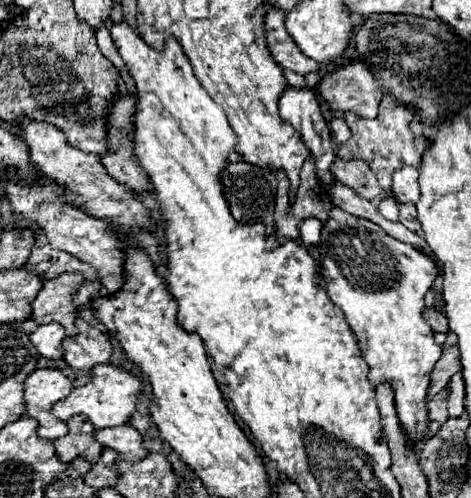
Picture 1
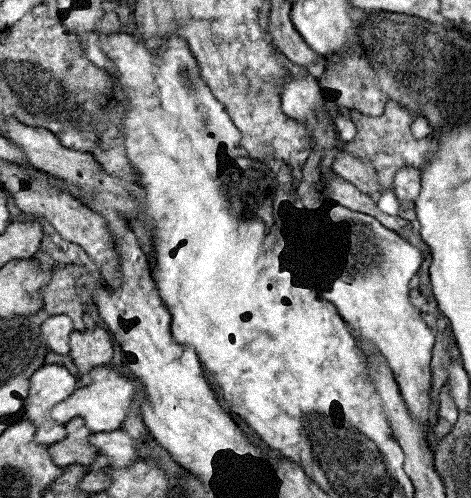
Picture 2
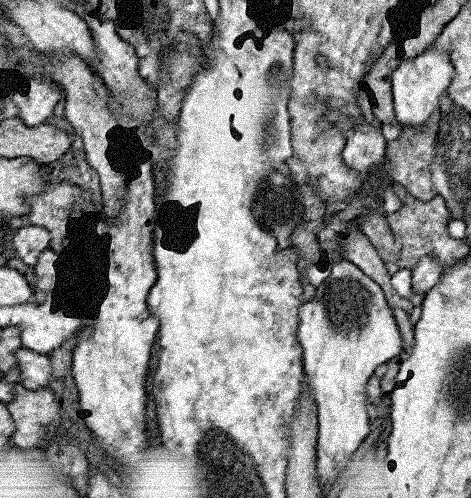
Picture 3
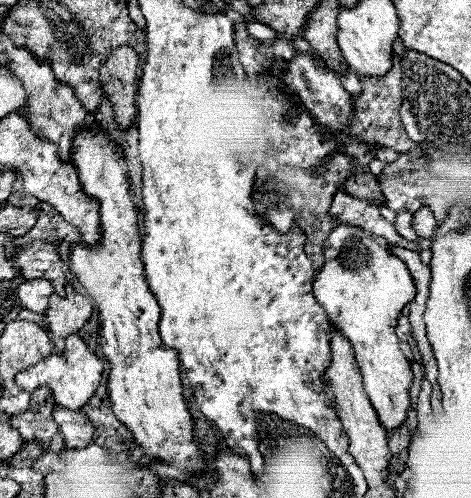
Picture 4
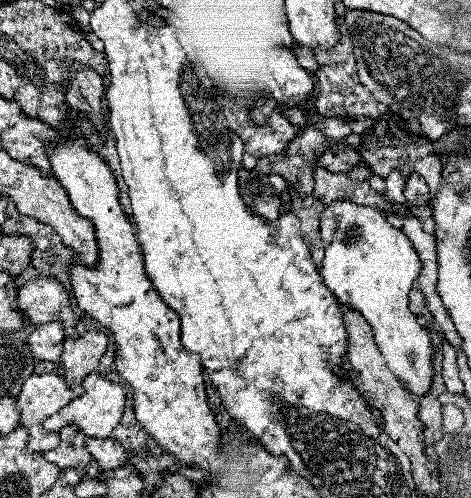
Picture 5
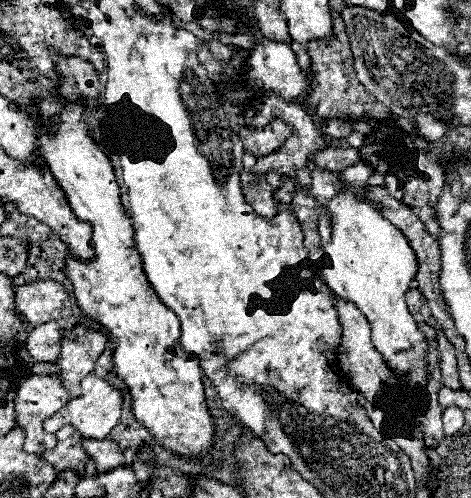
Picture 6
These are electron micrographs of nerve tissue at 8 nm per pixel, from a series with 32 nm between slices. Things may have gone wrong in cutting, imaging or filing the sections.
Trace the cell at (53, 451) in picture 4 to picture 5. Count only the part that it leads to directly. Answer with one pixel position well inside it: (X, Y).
(87, 489)

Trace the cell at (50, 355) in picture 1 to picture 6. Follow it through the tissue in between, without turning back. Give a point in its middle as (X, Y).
(43, 344)

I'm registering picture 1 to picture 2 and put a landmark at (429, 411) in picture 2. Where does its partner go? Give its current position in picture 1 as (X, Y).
(420, 415)

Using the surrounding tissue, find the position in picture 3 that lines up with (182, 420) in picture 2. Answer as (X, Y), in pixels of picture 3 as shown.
(107, 375)

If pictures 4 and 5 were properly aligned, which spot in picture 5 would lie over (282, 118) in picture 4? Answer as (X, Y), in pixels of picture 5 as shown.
(253, 115)

